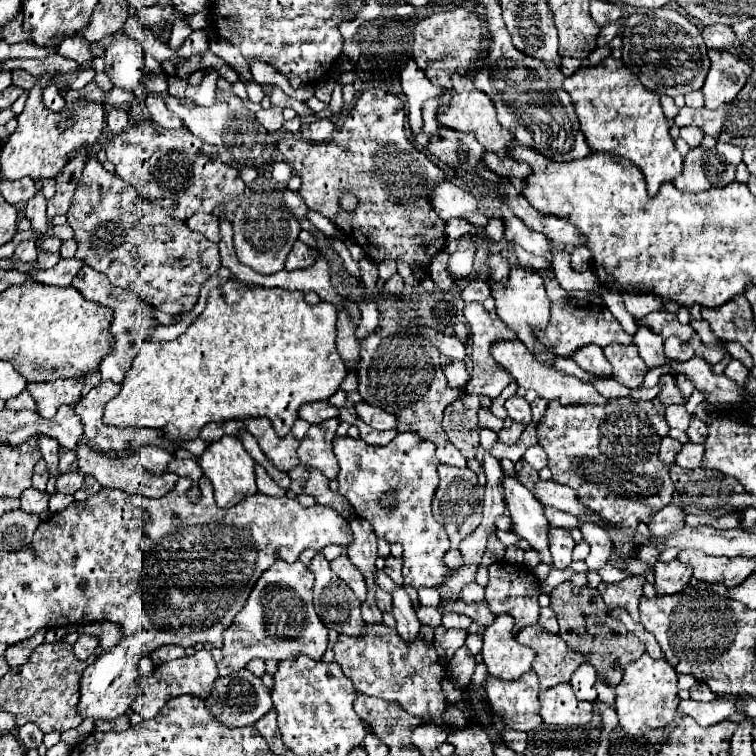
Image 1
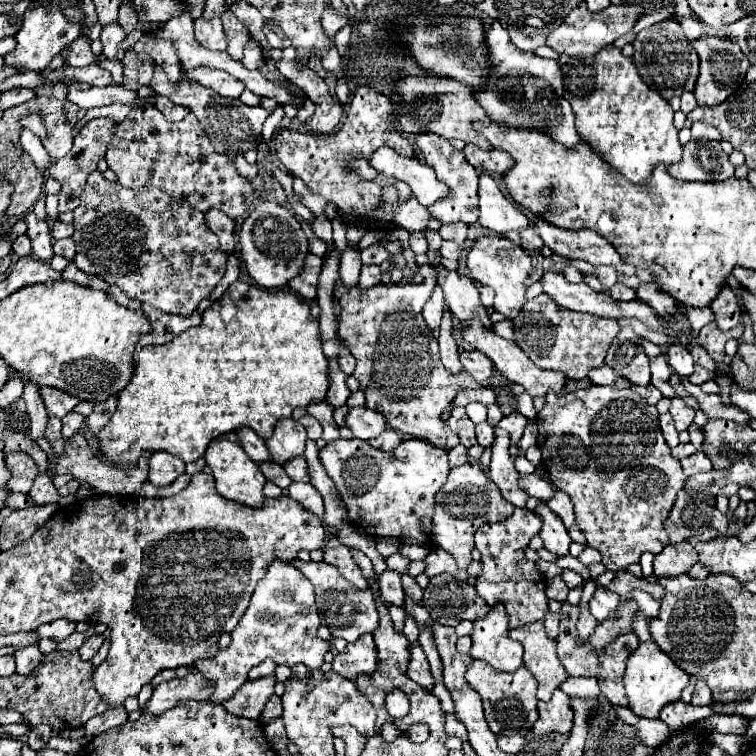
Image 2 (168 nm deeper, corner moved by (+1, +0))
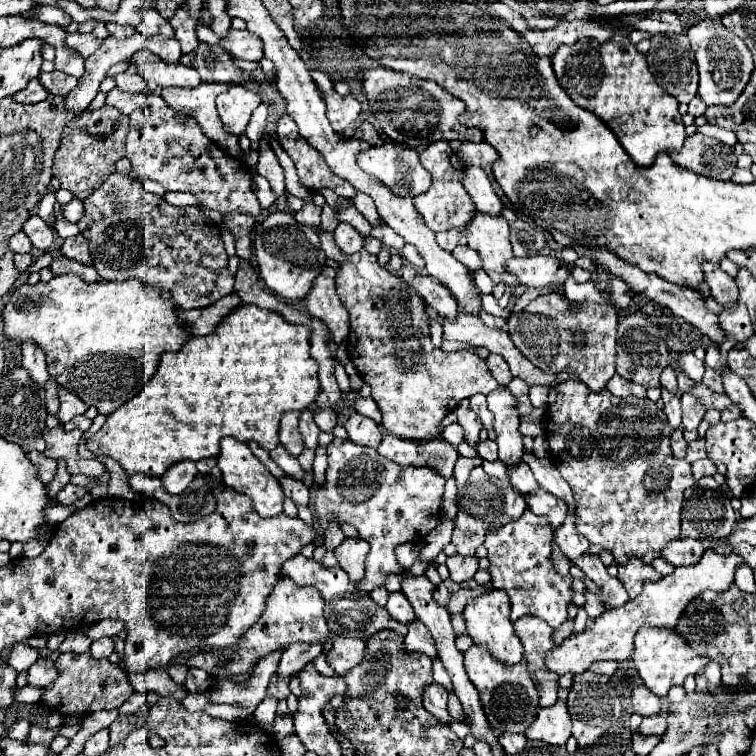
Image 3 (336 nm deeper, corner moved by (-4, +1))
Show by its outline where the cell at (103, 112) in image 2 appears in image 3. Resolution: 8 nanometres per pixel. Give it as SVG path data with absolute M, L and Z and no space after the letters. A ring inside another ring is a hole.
M110 90L106 96L106 104L114 104L118 110L122 110L124 114L132 114L136 108L140 108L146 102L146 94L134 94L134 92L124 92L124 90Z

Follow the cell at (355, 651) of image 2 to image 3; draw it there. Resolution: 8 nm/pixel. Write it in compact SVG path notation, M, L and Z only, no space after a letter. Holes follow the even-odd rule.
M334 636L332 638L332 648L328 650L326 658L328 664L334 668L338 676L344 676L352 666L364 660L364 650L366 642L350 636Z

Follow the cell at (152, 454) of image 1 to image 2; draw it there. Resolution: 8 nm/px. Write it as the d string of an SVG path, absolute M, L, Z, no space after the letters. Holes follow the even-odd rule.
M157 451L151 455L149 461L149 481L155 487L171 485L179 475L185 473L185 463L179 457L173 457L171 453Z

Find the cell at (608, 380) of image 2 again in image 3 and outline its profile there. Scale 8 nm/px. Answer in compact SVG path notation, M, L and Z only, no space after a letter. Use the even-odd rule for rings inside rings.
M614 376L614 380L610 380L608 390L618 396L618 398L626 398L626 396L636 396L636 398L646 398L646 388L642 388L640 384L628 382L626 378Z

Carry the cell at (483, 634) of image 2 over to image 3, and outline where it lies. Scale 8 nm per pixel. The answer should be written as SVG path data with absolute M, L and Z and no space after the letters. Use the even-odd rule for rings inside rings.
M490 590L482 596L476 596L474 600L470 600L466 604L462 616L466 620L466 630L472 636L472 640L476 644L486 644L494 658L498 658L506 664L514 664L524 658L522 656L522 642L514 634L514 628L510 622L510 598L506 596L504 590Z

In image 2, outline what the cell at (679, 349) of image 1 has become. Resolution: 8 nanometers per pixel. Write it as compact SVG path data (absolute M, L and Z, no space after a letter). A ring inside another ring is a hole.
M671 345L667 349L667 357L669 357L669 365L677 375L685 375L689 377L693 373L693 357L691 353L681 347L681 345Z

